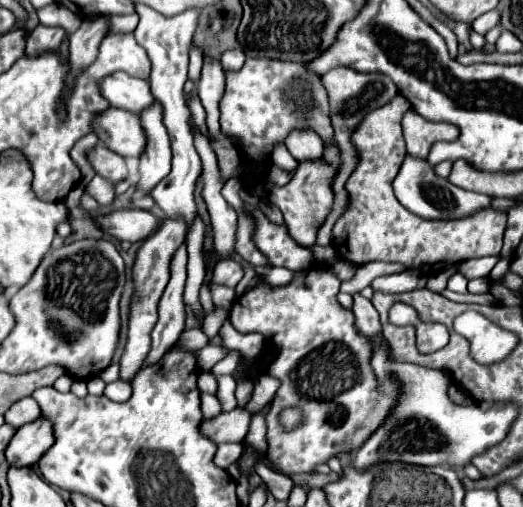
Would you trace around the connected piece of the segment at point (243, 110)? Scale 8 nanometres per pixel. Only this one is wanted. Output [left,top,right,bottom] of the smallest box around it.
[220,59,334,189]

